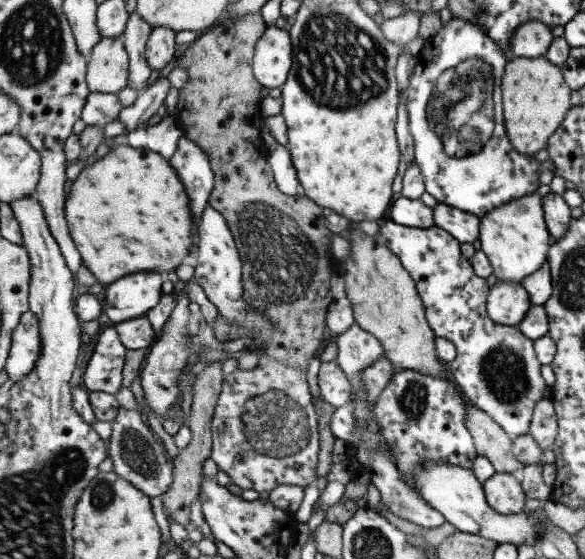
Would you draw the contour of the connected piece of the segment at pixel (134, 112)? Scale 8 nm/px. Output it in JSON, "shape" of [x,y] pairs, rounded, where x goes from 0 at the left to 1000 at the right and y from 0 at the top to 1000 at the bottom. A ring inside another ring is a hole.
{"shape":[[[284,136],[268,141],[256,156],[236,165],[229,184],[205,200],[203,215],[215,224],[217,240],[244,227],[260,206],[275,202],[291,159],[294,159],[294,148]]]}

